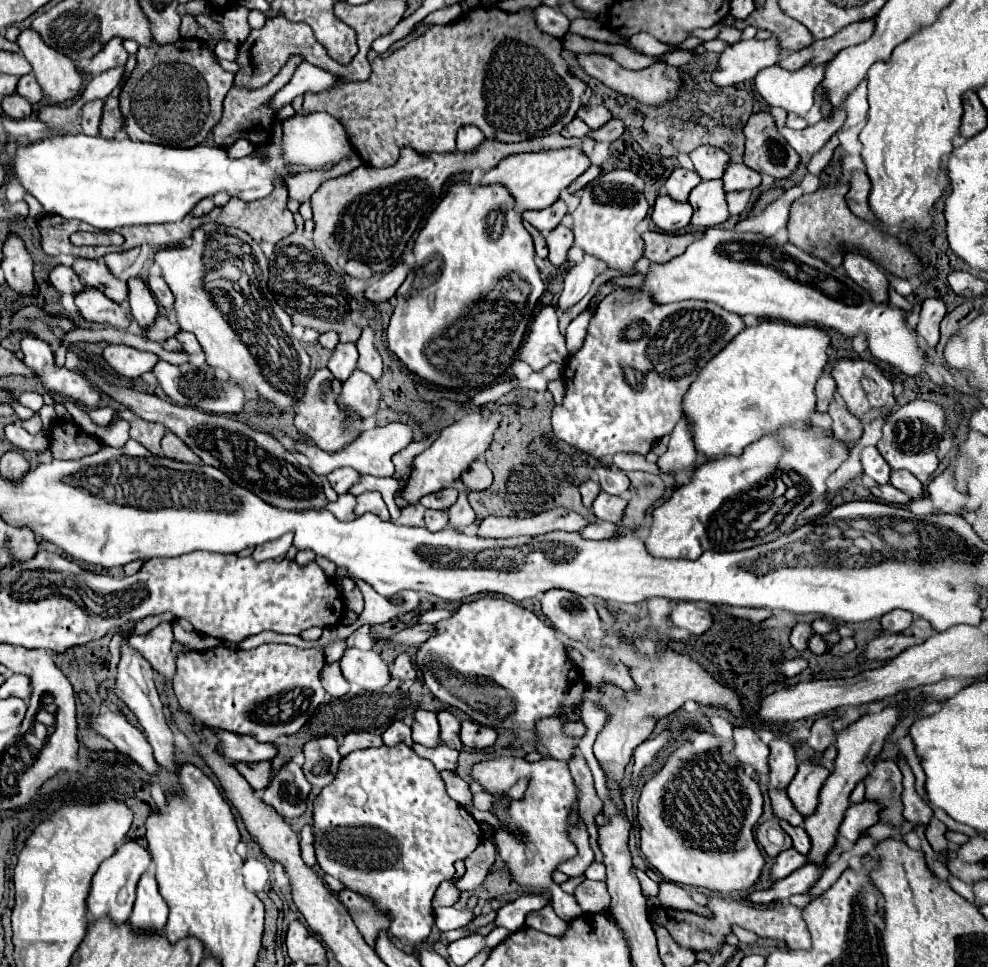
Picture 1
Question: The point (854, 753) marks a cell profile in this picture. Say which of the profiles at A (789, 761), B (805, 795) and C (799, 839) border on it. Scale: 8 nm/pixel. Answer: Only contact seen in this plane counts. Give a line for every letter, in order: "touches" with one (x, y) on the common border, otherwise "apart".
A: apart
B: touches (818, 794)
C: touches (809, 838)

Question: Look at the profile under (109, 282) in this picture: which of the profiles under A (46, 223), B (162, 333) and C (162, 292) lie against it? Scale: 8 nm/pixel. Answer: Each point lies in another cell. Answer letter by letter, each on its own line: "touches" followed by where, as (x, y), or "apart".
A: touches (86, 257)
B: apart
C: apart

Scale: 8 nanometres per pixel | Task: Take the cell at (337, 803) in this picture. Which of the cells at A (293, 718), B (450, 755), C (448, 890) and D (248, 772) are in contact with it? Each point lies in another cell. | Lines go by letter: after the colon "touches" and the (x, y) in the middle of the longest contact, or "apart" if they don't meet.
A: apart
B: touches (424, 758)
C: touches (435, 892)
D: apart

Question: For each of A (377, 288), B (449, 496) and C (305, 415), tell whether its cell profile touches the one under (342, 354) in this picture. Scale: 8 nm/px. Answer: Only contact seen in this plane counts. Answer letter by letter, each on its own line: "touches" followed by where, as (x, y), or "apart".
A: apart
B: apart
C: touches (334, 375)

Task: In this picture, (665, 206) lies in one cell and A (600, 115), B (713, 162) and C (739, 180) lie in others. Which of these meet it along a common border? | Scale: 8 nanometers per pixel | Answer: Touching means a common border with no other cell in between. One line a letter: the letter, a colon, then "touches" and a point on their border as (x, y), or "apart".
A: apart
B: apart
C: apart

